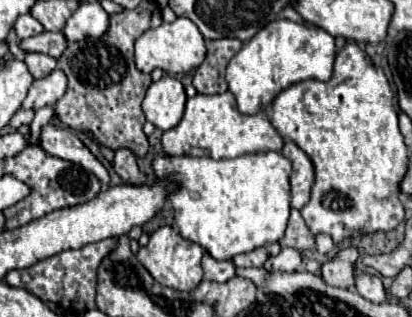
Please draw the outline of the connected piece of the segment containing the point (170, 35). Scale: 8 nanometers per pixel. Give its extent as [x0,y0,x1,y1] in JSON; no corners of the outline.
[135,17,205,75]

